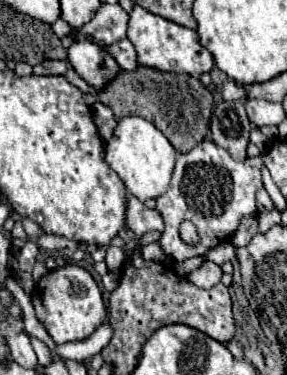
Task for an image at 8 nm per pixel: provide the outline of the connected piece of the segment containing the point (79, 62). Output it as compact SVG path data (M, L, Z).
M89 39L75 41L69 47L69 61L79 77L83 77L93 87L93 91L103 89L103 85L107 85L107 81L111 81L111 77L121 71L115 59Z

